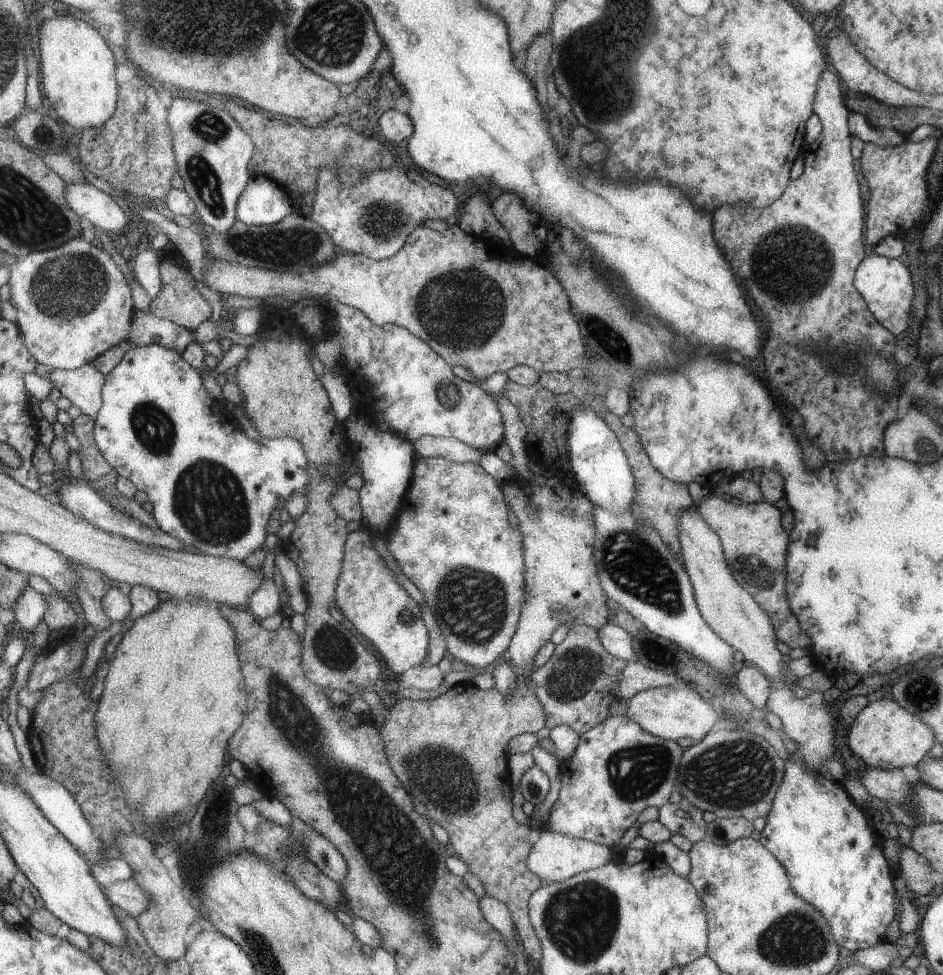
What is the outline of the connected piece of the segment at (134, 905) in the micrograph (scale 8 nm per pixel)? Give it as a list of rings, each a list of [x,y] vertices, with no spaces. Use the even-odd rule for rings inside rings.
[[[133,877],[115,881],[113,885],[103,888],[111,903],[126,910],[134,917],[138,917],[150,905],[150,898]]]

